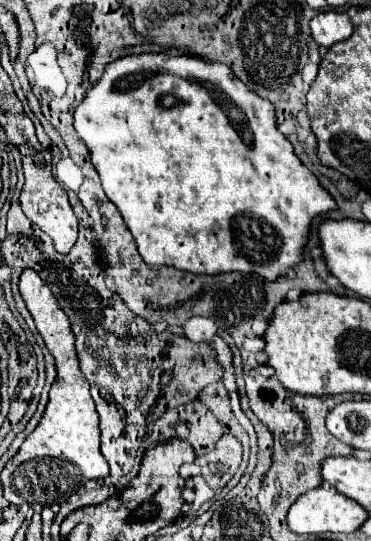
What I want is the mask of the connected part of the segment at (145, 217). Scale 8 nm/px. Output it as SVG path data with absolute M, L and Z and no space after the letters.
M167 50L167 52L159 52L159 54L137 54L137 56L133 54L133 56L119 58L111 64L107 64L101 80L87 92L85 100L77 106L75 130L77 130L79 138L91 150L93 166L97 168L99 176L101 176L105 194L119 208L121 216L125 218L125 222L137 242L139 254L143 256L143 260L147 264L173 266L177 270L185 270L191 274L209 274L209 276L221 274L221 272L255 272L273 282L279 276L283 276L283 270L289 270L289 268L297 266L299 262L303 262L303 250L309 240L309 228L311 228L313 218L319 214L325 214L329 210L337 210L333 196L319 184L315 174L295 156L291 142L277 130L275 106L269 100L255 96L233 74L233 70L221 62L207 62L203 58L193 58L193 56L181 54L177 50Z

